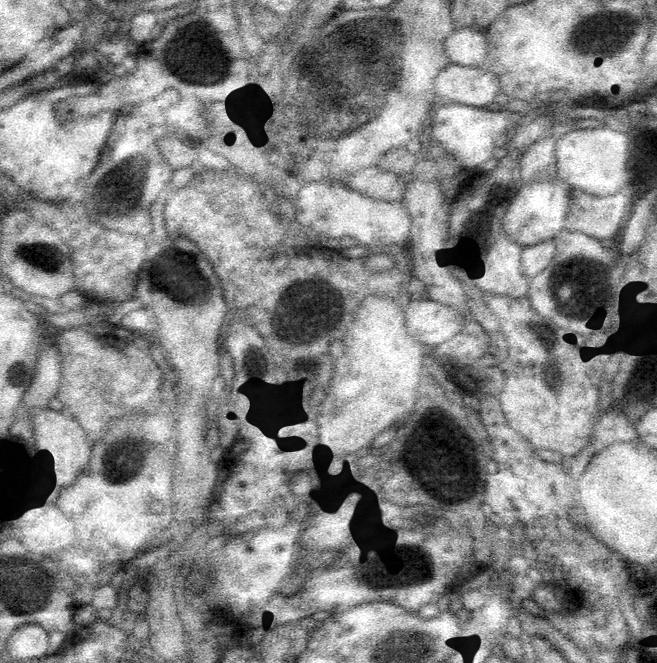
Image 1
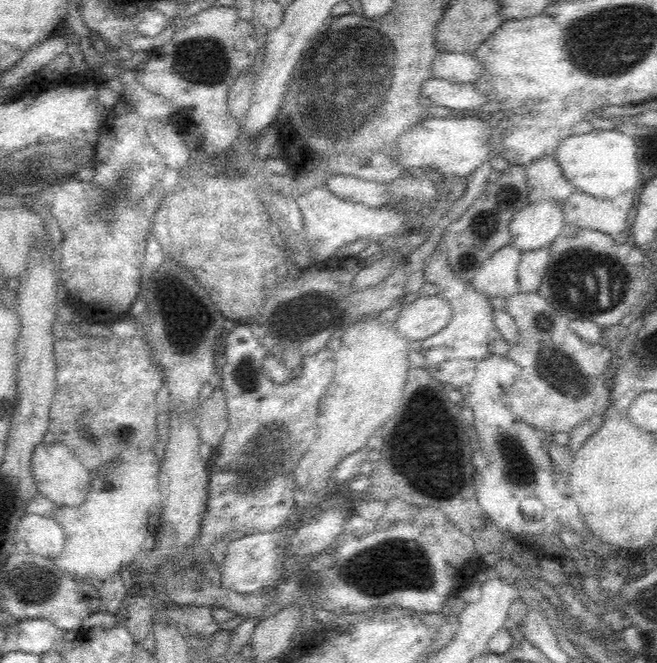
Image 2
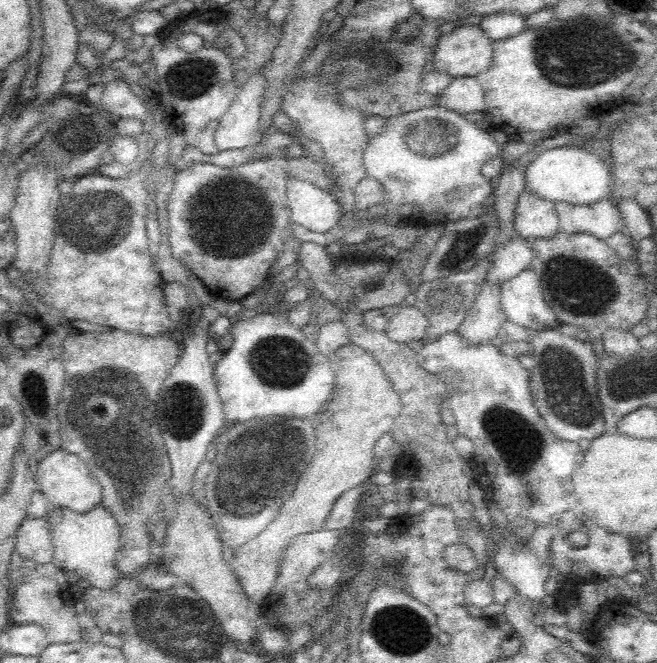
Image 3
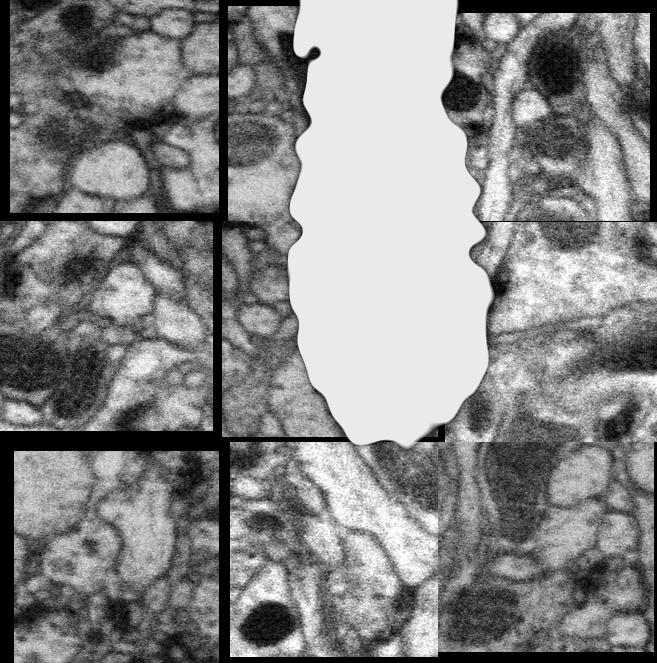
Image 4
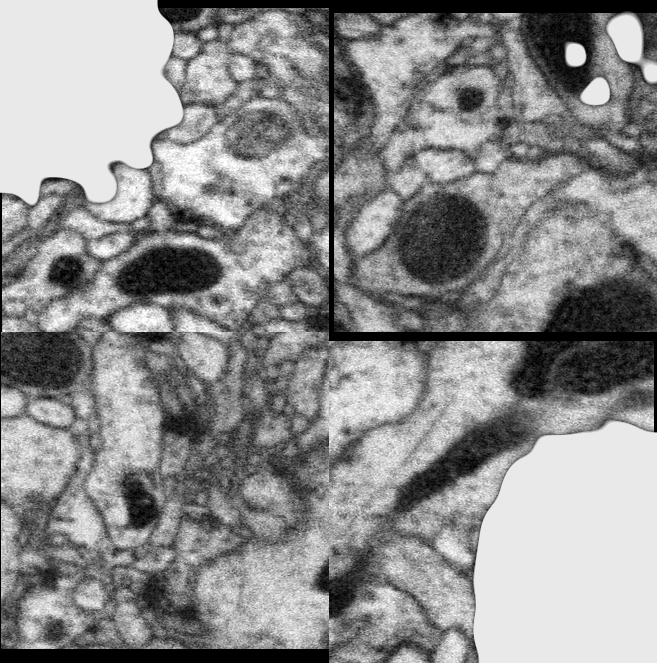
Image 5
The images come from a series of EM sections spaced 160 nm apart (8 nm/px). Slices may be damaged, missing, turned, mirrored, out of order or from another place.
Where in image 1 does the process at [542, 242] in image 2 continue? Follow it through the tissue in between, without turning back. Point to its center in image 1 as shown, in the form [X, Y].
[537, 214]

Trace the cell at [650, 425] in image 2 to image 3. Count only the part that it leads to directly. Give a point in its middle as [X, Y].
[645, 423]

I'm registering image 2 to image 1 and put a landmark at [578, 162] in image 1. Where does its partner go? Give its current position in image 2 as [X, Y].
[591, 161]

